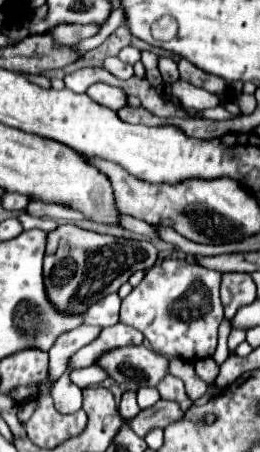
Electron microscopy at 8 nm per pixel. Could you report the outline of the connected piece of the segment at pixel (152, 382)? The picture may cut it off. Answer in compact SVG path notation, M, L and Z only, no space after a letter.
M146 346L112 350L110 354L104 354L98 364L110 374L110 378L118 384L128 384L130 388L156 388L162 378L168 376L168 358Z

